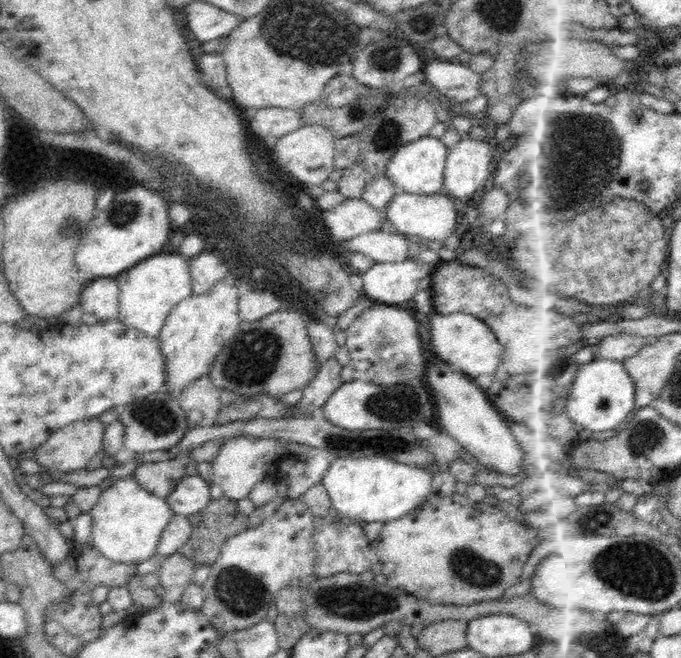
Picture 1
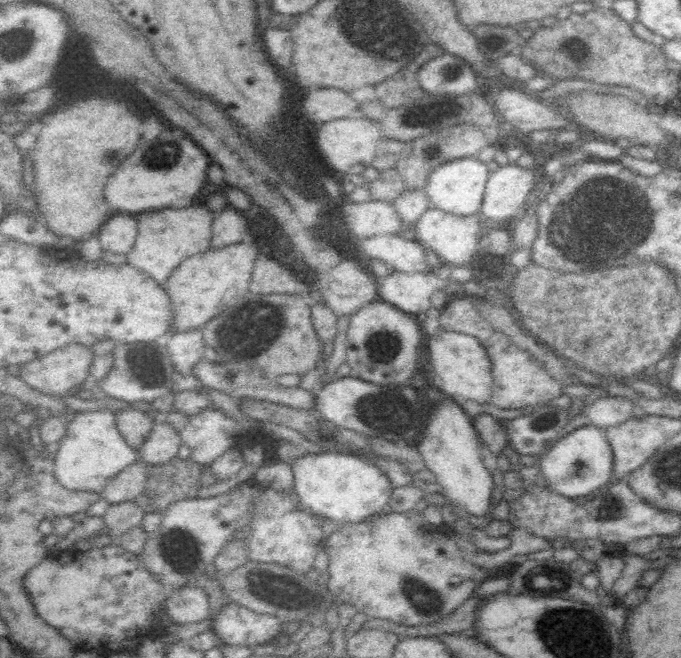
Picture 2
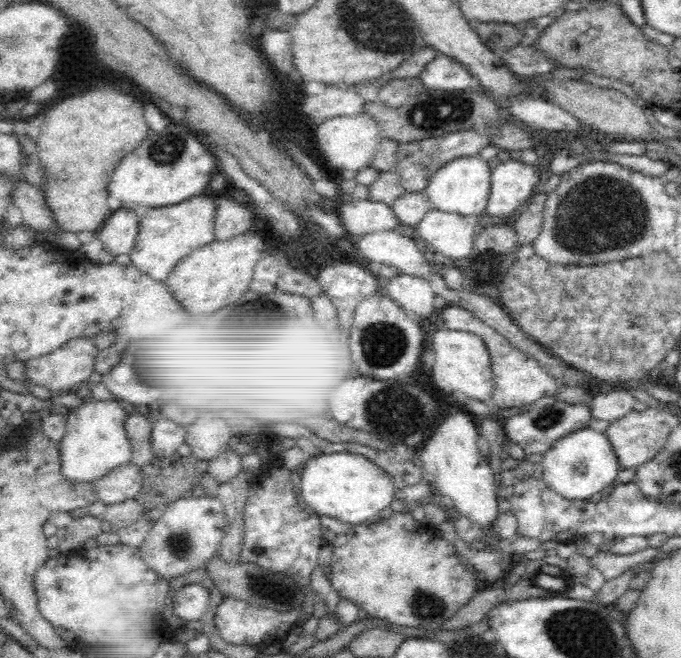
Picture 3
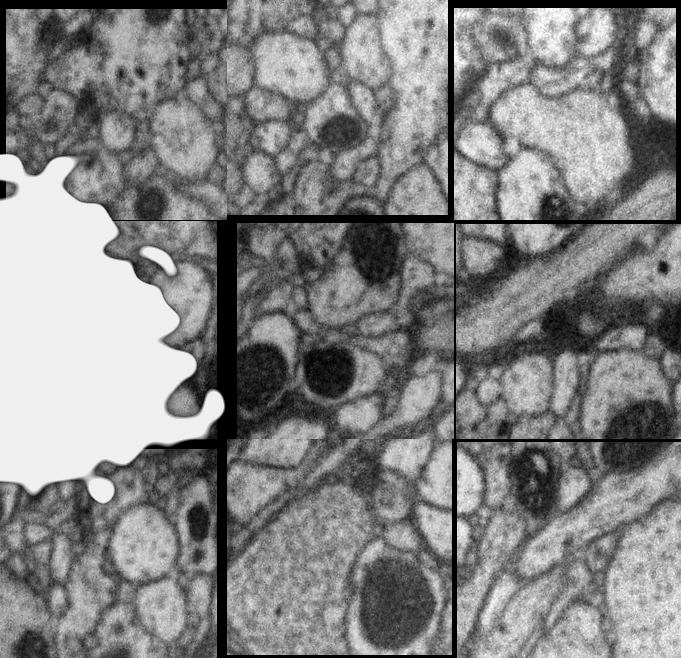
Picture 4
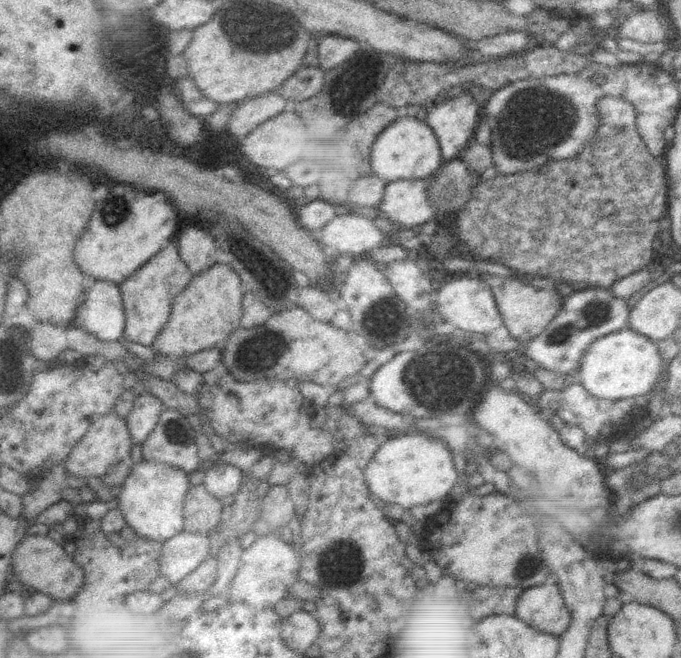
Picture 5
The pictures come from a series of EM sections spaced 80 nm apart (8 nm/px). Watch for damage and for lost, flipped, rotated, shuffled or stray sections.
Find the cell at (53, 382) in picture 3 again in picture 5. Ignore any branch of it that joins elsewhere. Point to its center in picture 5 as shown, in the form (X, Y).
(107, 444)

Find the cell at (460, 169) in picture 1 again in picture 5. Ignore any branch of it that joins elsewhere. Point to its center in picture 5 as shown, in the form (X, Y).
(453, 122)

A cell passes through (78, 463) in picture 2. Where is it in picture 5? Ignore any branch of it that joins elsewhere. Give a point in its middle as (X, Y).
(151, 502)

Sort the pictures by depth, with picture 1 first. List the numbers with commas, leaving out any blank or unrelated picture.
1, 2, 3, 4, 5

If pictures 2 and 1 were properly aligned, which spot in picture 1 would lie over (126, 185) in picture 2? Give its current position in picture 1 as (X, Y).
(98, 245)

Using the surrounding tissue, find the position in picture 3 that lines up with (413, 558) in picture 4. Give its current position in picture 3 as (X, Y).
(550, 204)

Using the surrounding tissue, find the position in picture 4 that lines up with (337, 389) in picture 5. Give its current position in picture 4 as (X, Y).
(303, 295)

